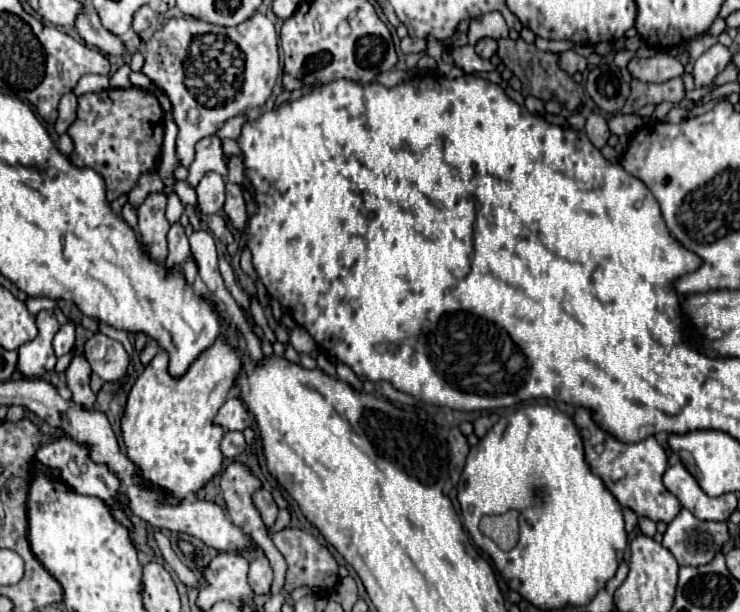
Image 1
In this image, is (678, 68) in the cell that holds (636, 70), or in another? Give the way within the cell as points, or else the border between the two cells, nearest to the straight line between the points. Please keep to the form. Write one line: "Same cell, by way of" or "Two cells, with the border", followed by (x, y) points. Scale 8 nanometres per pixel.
Same cell, by way of (653, 76)

